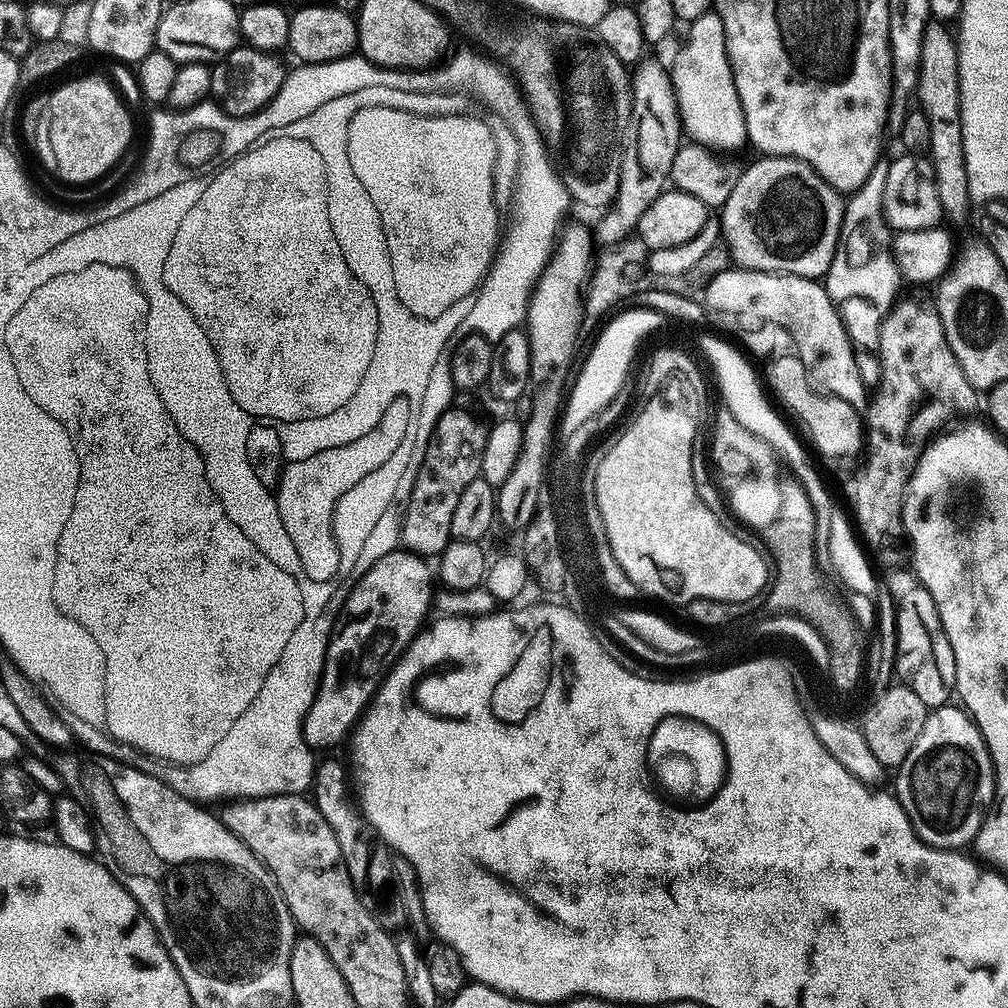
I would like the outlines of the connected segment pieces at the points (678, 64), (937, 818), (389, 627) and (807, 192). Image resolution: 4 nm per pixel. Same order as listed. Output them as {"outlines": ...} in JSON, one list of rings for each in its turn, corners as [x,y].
{"outlines":[[[[714,10],[702,14],[702,18],[691,21],[687,25],[688,41],[676,52],[676,57],[670,64],[673,88],[676,91],[676,102],[679,108],[680,121],[685,133],[688,132],[693,141],[705,148],[713,150],[724,150],[720,148],[736,148],[741,143],[745,143],[748,131],[744,125],[744,115],[742,106],[738,98],[738,90],[734,86],[732,77],[732,67],[726,54],[726,38],[724,37],[724,27],[722,18]]],[[[948,704],[931,709],[922,734],[918,734],[918,742],[914,742],[894,776],[896,801],[908,815],[917,840],[931,848],[953,850],[963,849],[975,841],[986,806],[994,799],[996,778],[982,734],[963,707]]],[[[393,550],[378,558],[352,587],[328,641],[320,689],[304,719],[304,741],[309,748],[332,748],[347,738],[348,731],[353,731],[368,711],[393,662],[425,627],[428,607],[434,604],[434,568],[428,564],[431,563],[415,552]]],[[[764,156],[756,158],[749,168],[745,167],[738,178],[738,186],[734,186],[734,191],[730,193],[730,198],[726,198],[719,209],[718,223],[722,229],[723,239],[728,239],[728,248],[732,251],[732,256],[737,265],[742,268],[753,268],[756,272],[779,272],[785,276],[806,276],[809,278],[820,278],[831,269],[832,259],[836,253],[836,245],[842,239],[842,229],[844,227],[844,206],[845,201],[841,193],[831,188],[826,181],[817,174],[811,166],[801,160],[796,160],[792,156]]]]}

